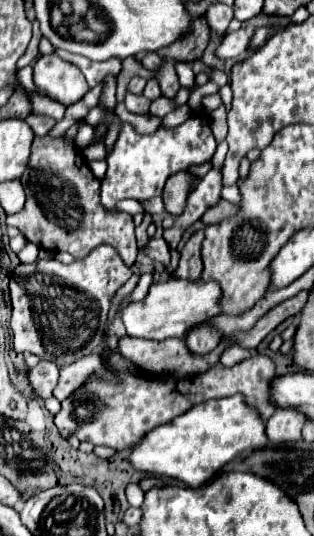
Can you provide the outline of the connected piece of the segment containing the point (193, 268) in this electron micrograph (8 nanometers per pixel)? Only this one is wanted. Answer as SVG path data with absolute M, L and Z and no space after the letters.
M198 230L182 248L178 268L172 272L172 278L184 278L184 280L200 280L202 274L202 262L200 262L200 246L204 240L204 232Z

